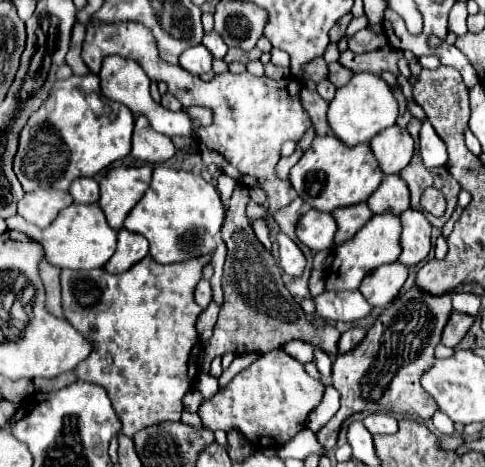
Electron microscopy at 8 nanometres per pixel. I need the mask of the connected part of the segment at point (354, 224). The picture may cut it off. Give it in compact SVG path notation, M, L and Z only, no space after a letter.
M365 202L357 204L357 206L347 206L347 208L337 208L331 212L335 222L337 222L337 232L333 238L333 248L337 248L339 244L351 240L357 230L373 216L373 212L367 208Z

